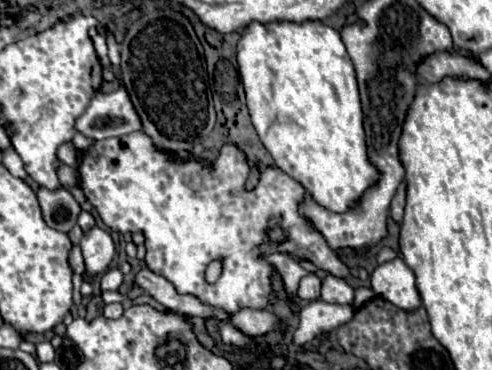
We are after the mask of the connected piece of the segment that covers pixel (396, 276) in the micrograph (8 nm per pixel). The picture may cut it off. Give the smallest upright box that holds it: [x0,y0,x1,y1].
[371,258,421,312]

